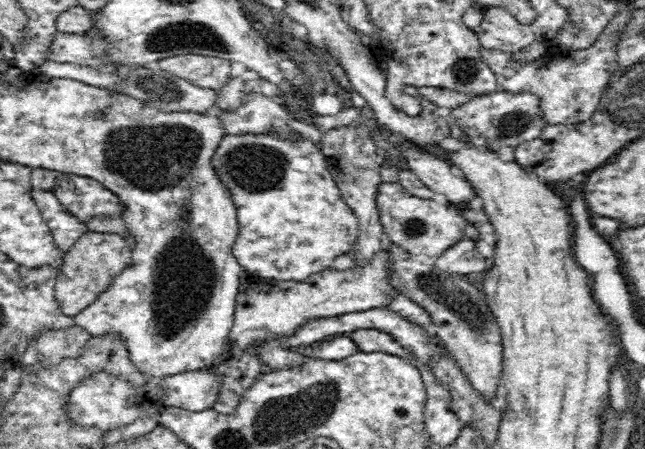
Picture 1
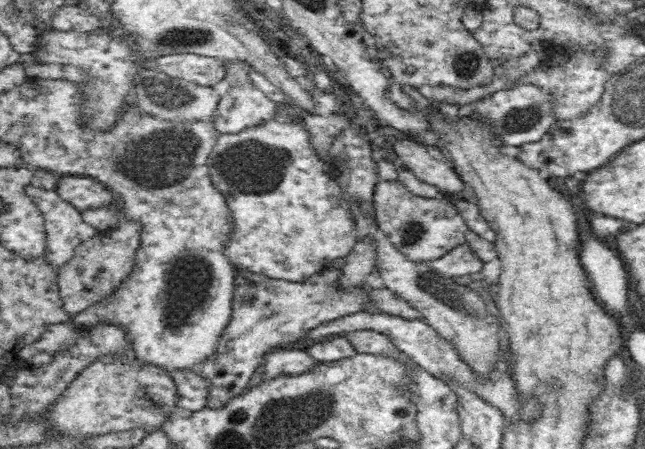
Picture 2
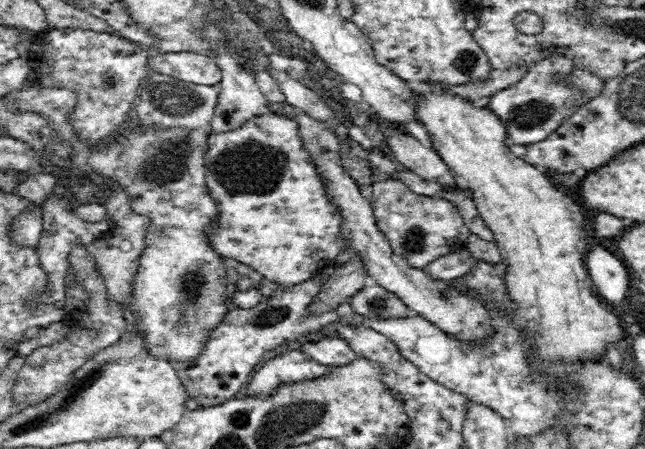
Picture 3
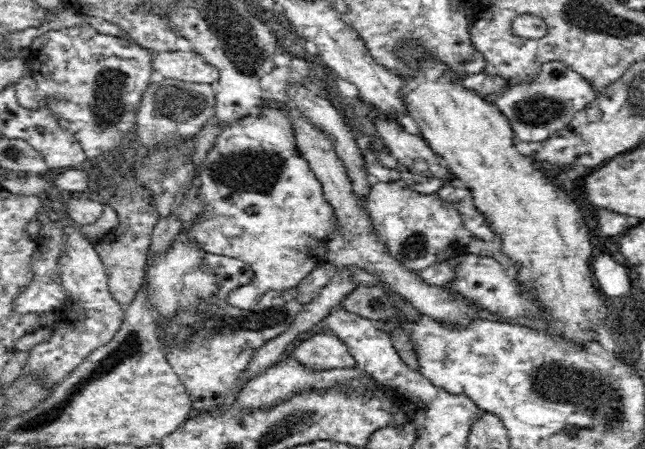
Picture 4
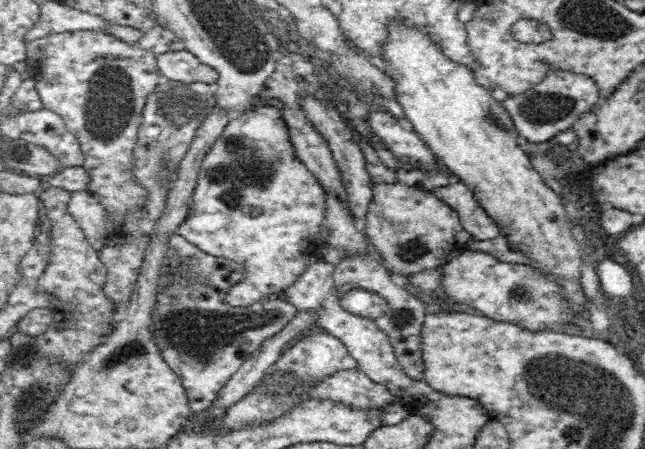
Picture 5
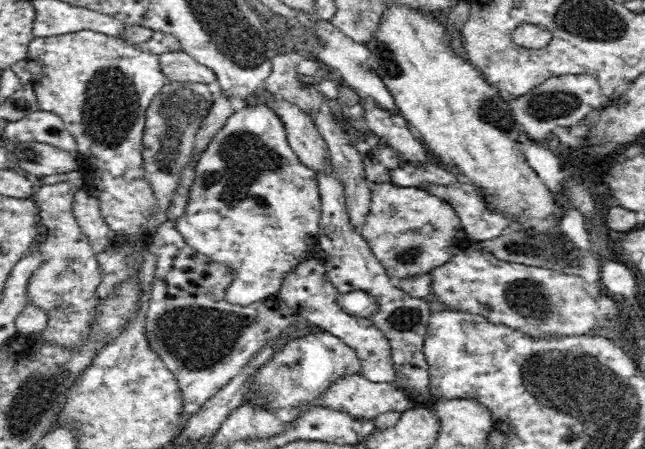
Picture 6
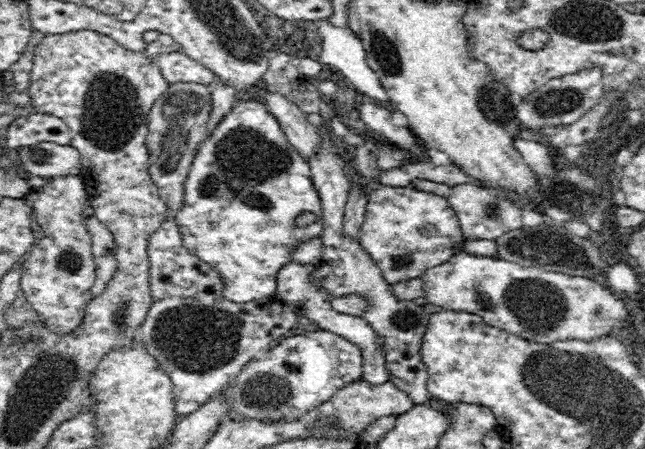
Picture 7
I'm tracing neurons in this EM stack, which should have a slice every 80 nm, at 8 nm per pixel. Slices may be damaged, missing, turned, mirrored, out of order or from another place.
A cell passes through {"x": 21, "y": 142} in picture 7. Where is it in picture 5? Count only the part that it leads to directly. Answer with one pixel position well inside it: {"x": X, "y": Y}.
{"x": 45, "y": 128}

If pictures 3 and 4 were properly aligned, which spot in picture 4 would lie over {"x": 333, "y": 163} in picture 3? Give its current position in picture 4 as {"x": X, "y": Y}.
{"x": 333, "y": 163}

